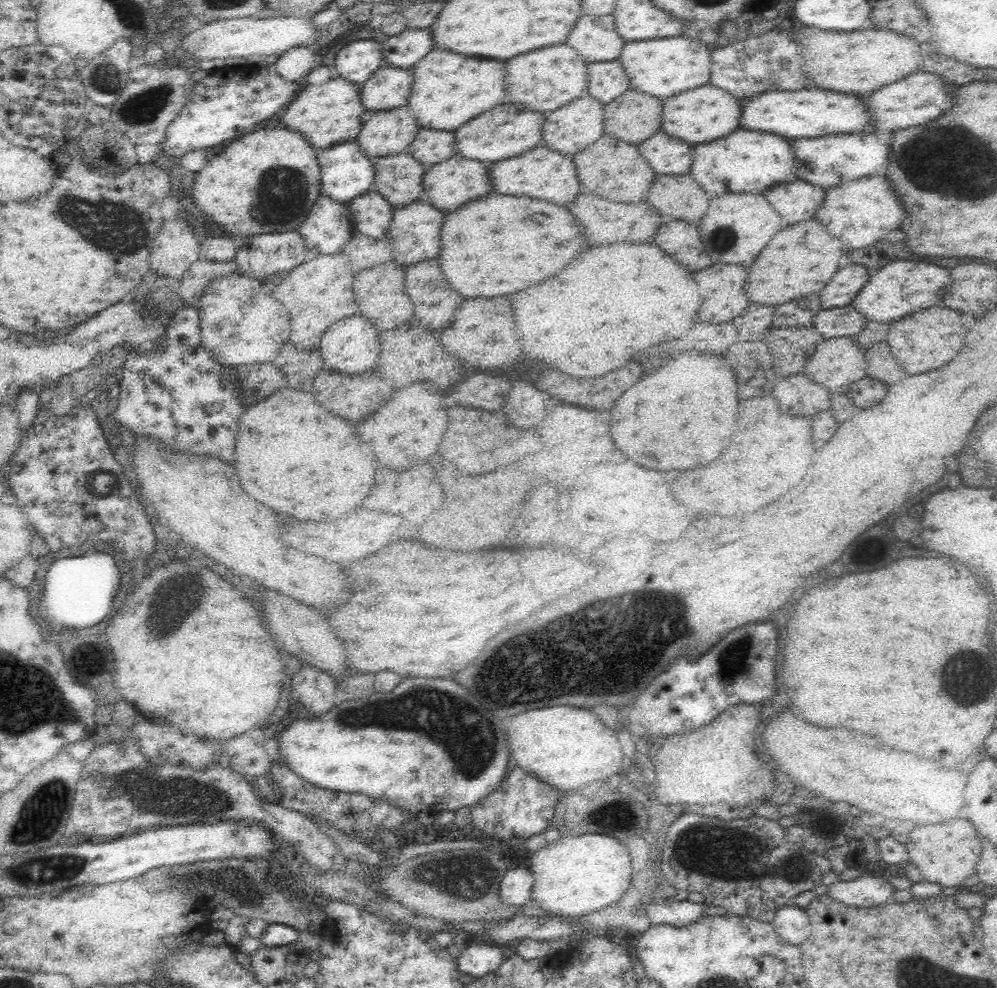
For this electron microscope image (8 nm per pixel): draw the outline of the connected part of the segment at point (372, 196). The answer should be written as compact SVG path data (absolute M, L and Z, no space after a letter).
M374 186L361 197L352 199L347 207L353 231L375 239L382 239L382 236L385 239L395 209Z

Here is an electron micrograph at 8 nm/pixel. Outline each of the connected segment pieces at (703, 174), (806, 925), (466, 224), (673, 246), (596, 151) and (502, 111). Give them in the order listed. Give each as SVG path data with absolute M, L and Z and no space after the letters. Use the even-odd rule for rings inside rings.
M738 130L726 138L696 146L690 172L694 172L694 176L698 176L702 184L706 184L706 180L714 180L714 184L710 184L710 188L714 188L714 194L732 192L736 186L740 186L742 192L766 192L774 184L786 182L788 174L794 172L794 162L797 160L790 146L790 142L776 134Z
M799 902L794 904L796 906L784 906L777 910L770 923L782 941L800 946L810 937L812 929L802 904Z
M488 194L446 216L440 264L450 286L460 290L464 298L492 298L530 288L554 276L570 264L574 254L582 252L580 246L574 246L578 236L580 226L566 208L528 196Z
M676 220L662 224L654 236L654 242L670 256L686 256L692 248L700 244L700 234L696 226L690 226L688 222Z
M602 136L598 142L582 150L574 156L576 172L582 182L582 186L590 188L602 198L608 198L612 202L638 202L646 196L646 190L650 188L654 180L654 172L648 166L648 162L640 156L636 146L630 146L626 142L620 142L618 138ZM606 170L606 172L604 172Z
M502 104L456 130L458 154L480 162L498 162L520 156L522 152L534 148L542 140L542 124L544 124L542 114L524 110L522 106L516 104Z

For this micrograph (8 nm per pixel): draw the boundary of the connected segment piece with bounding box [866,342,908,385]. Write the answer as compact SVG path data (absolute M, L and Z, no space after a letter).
M880 342L874 348L870 348L866 352L866 360L868 361L867 376L880 380L886 385L894 384L908 376L906 371L902 370L902 367L898 366L896 360L890 356L886 342Z

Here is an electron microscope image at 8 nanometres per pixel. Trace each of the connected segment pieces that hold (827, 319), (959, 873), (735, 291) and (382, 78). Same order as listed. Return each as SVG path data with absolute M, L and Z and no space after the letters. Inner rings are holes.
M846 305L834 309L822 309L814 318L812 326L824 339L837 339L841 336L854 336L864 330L866 317L855 308Z
M966 820L916 826L910 832L910 836L904 832L902 837L906 851L910 855L910 862L918 866L924 881L938 884L946 892L956 892L963 884L973 884L975 870L981 856L981 840L970 822L968 826ZM960 828L968 828L968 830L960 830Z
M716 262L714 266L698 272L694 280L698 282L702 296L702 308L698 312L698 320L720 324L740 316L750 304L744 292L740 292L746 280L744 268Z
M380 67L360 86L361 103L370 113L407 106L413 87L412 68Z

